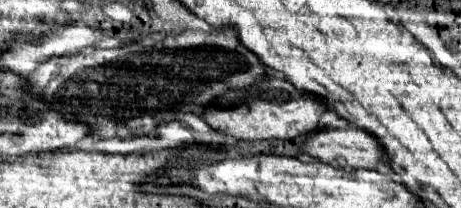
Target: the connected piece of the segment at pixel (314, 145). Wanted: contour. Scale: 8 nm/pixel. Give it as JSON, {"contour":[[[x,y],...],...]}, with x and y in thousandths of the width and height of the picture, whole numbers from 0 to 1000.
{"contour":[[[774,615],[692,625],[683,654],[675,654],[662,683],[657,731],[688,750],[705,788],[718,788],[727,808],[744,808],[748,827],[766,827],[779,808],[818,808],[818,788],[839,788],[839,740],[835,740],[826,683],[809,644],[800,644],[792,625],[774,625]]]}

